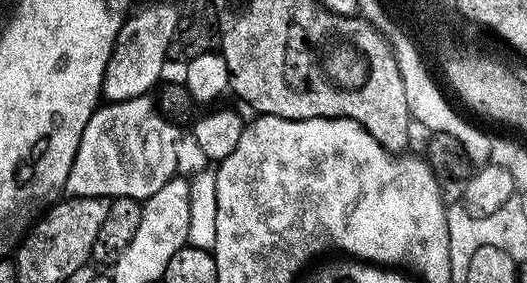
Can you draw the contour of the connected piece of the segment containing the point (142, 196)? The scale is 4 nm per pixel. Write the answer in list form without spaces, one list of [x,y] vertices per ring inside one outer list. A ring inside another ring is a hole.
[[[149,95],[99,105],[81,133],[63,193],[72,198],[130,197],[146,201],[177,173],[177,130],[159,113]]]

